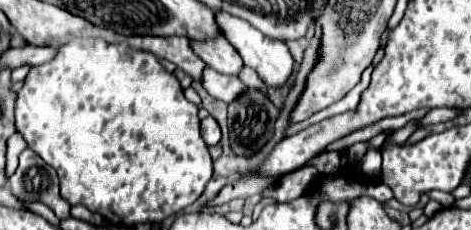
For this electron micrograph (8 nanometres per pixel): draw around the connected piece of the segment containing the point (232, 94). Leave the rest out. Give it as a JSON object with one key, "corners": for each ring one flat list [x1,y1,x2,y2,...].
{"corners":[[205,68,203,88,209,92,209,96,213,96,225,104,235,102,247,90,247,86,237,76,225,76,225,74,213,72,211,68]]}

